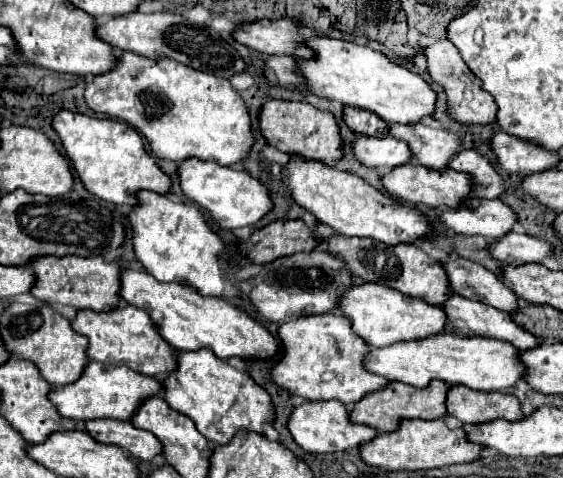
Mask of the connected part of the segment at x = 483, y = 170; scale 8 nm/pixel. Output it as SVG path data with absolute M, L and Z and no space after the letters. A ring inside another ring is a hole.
M460 151L454 161L448 163L454 171L464 171L472 179L472 197L496 199L502 193L502 179L486 157L476 151Z

